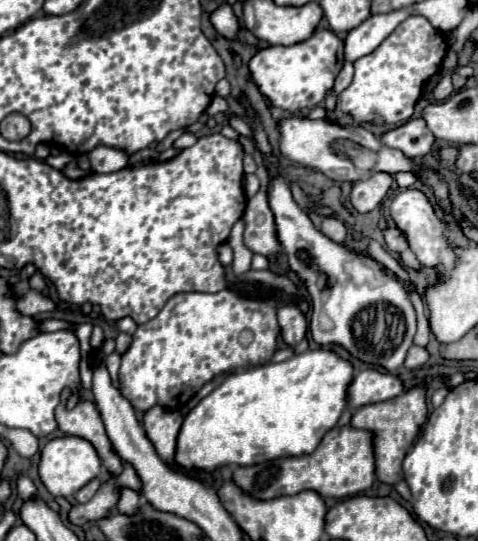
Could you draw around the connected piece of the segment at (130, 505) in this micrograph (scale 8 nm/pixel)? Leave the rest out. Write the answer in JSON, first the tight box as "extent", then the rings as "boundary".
{"extent":[117,491,141,511],"boundary":[[[123,491],[123,499],[119,499],[117,511],[135,511],[139,503],[141,503],[141,495],[135,495],[135,491]]]}

